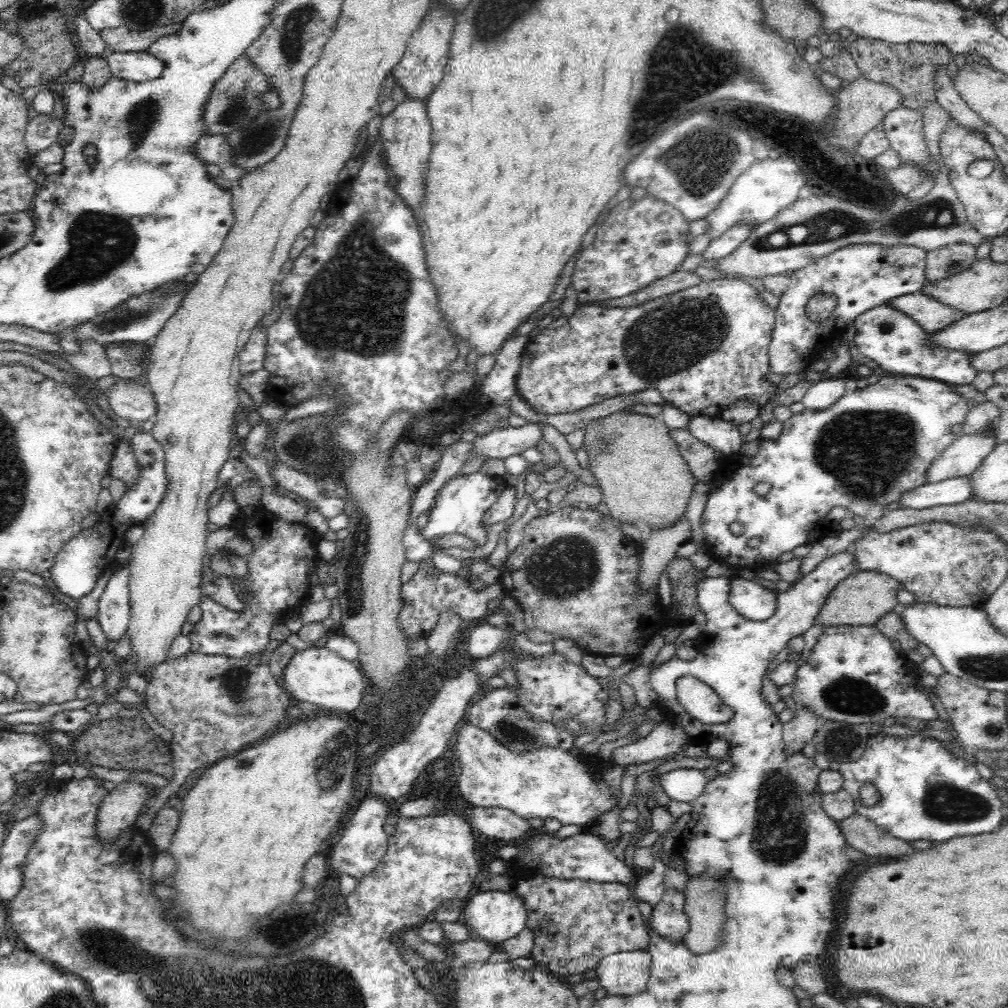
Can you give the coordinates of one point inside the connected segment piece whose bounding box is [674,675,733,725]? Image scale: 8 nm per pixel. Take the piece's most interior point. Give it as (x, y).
(697, 697)

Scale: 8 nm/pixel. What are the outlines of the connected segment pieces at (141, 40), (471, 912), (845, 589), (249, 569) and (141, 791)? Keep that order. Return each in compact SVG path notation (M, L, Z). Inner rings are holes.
M181 24L176 26L154 26L151 30L143 32L132 31L121 25L119 28L106 28L98 33L104 40L106 47L100 54L102 58L106 58L108 54L116 51L140 51L147 50L152 41L158 40L160 36L166 34L176 34L180 31Z
M479 891L468 900L461 921L467 925L475 938L485 940L489 944L504 942L518 936L526 928L527 910L520 896L514 892Z
M856 571L840 580L832 592L826 596L824 604L820 606L818 614L814 616L814 624L824 627L829 626L870 626L882 614L890 612L900 605L896 601L896 590L900 587L898 581L888 575L877 573L876 571Z
M259 504L253 507L253 512L251 511L250 513L245 512L242 508L239 518L236 518L236 522L234 522L234 524L231 525L230 529L228 529L234 535L236 534L237 536L242 536L242 538L246 538L246 540L250 540L250 542L252 543L252 552L246 556L240 556L242 557L242 559L246 559L246 574L244 574L244 576L232 576L231 574L230 576L226 576L228 577L228 579L230 579L230 582L232 582L232 584L238 589L244 606L242 606L242 610L238 610L237 612L230 611L210 598L202 598L200 602L197 603L197 605L200 607L200 610L202 610L201 617L197 622L194 623L194 626L192 626L192 630L188 632L189 640L191 643L189 650L190 652L207 654L208 656L224 655L225 657L236 659L243 659L246 657L257 655L258 653L262 652L262 650L264 650L264 648L268 644L270 630L272 630L274 624L277 624L279 621L284 620L284 618L286 617L292 616L294 613L297 612L301 605L306 603L309 595L309 590L312 587L309 581L310 575L315 572L315 568L320 563L315 551L315 542L317 540L317 537L309 529L307 529L302 522L285 524L278 523L272 512L262 508L262 506L260 506Z
M134 782L119 784L101 802L97 814L97 836L108 843L120 834L120 830L135 825L142 804L153 793L150 786Z

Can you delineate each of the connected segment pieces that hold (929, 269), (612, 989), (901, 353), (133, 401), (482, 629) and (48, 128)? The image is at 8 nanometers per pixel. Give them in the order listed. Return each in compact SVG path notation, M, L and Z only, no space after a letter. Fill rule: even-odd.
M964 244L948 246L926 252L924 284L933 285L952 275L972 268L976 247Z
M635 950L604 956L593 969L606 994L625 998L646 990L650 966L648 950Z
M886 303L861 314L856 319L856 324L854 338L859 351L886 372L928 378L950 386L970 385L977 376L969 362L968 352L936 347L930 349L926 345L928 333L915 320Z
M120 379L112 386L107 396L110 410L120 418L141 425L153 419L156 404L148 386L135 384L134 381Z
M486 623L473 628L471 634L468 640L468 654L476 660L488 658L496 652L496 648L506 638L507 628Z
M39 113L28 123L25 132L29 154L35 155L36 152L42 152L54 142L58 142L58 135L63 128L62 119Z

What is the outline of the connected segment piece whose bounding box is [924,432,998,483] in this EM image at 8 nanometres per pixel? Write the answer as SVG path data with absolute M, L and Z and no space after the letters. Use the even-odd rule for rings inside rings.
M982 432L974 436L956 438L950 446L938 454L924 476L924 482L935 483L949 478L968 477L974 468L980 466L982 458L998 444L997 436L983 436Z

